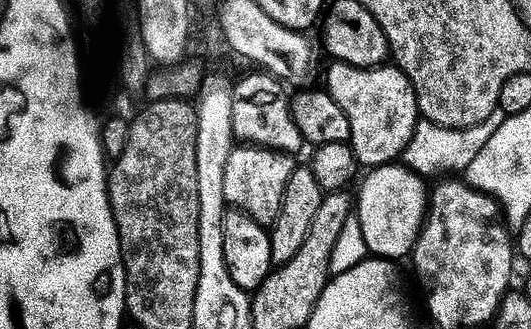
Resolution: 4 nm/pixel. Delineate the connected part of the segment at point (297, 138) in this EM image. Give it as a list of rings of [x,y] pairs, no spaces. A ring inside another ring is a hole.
[[[291,114],[287,115],[285,123],[281,117],[275,117],[273,123],[269,123],[265,129],[271,129],[271,131],[265,135],[265,139],[260,140],[263,141],[263,147],[234,146],[231,159],[227,161],[223,193],[226,204],[230,208],[247,213],[255,221],[271,219],[275,222],[285,203],[287,185],[291,181],[295,168],[295,162],[289,155],[295,154],[300,147],[304,148],[306,142],[303,133],[299,133],[299,125],[295,125],[295,117],[291,117]]]

